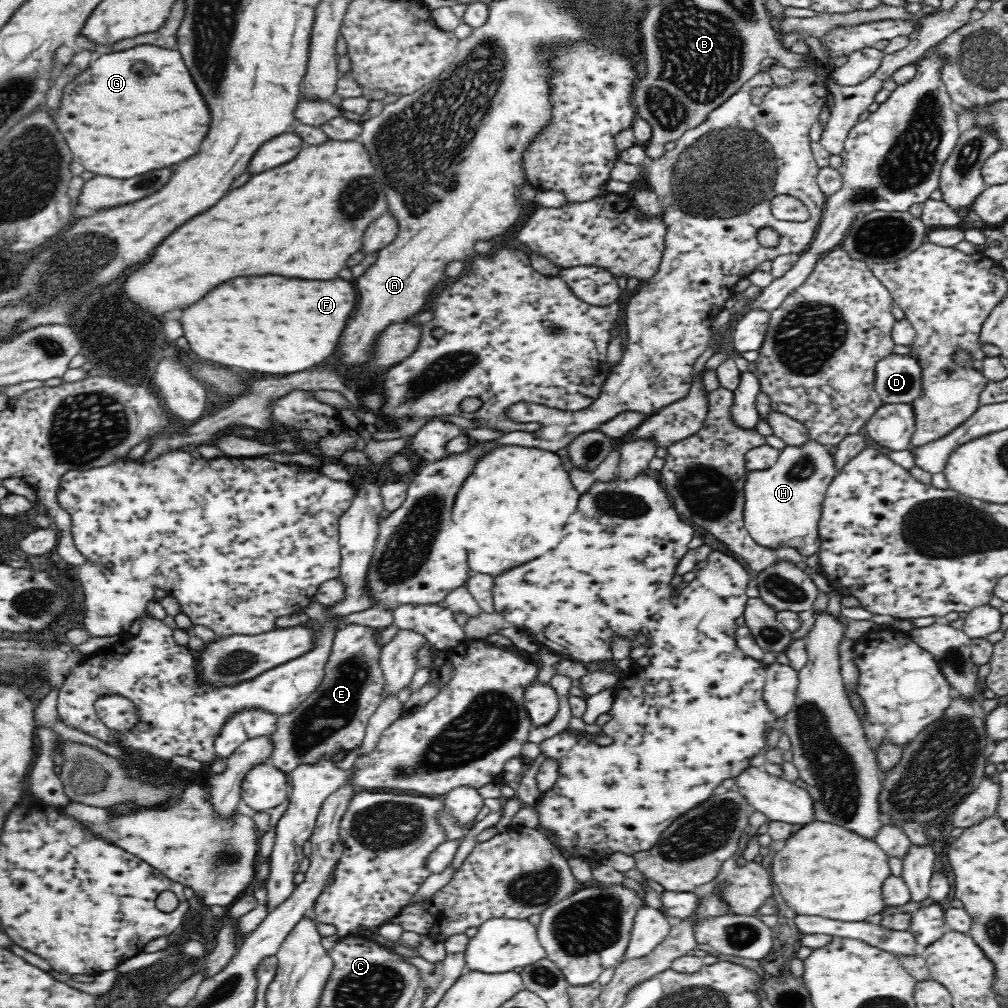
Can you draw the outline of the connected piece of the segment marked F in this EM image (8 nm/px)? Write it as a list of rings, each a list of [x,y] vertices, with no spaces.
[[[280,274],[266,276],[240,276],[216,286],[208,292],[204,300],[186,306],[180,316],[184,328],[184,338],[190,342],[192,352],[206,362],[236,366],[244,370],[256,370],[266,374],[292,374],[308,370],[330,354],[334,354],[338,334],[344,328],[348,314],[356,304],[356,290],[350,282],[328,280],[328,282],[310,282],[302,278],[284,278]]]

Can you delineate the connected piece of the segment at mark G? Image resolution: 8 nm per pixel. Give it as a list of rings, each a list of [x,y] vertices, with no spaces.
[[[144,44],[140,46],[134,46],[132,49],[120,52],[111,52],[107,54],[93,53],[93,60],[89,63],[88,68],[83,70],[79,75],[74,77],[63,89],[61,107],[58,111],[58,115],[55,116],[54,121],[58,125],[58,129],[62,131],[68,146],[72,148],[74,152],[74,158],[80,160],[88,172],[94,172],[98,176],[112,176],[112,178],[132,178],[132,176],[138,176],[138,174],[144,174],[148,170],[154,170],[154,168],[164,168],[164,166],[170,166],[170,164],[176,164],[176,162],[182,162],[186,158],[190,158],[192,154],[198,152],[206,132],[208,132],[208,126],[210,126],[210,112],[190,76],[190,72],[186,70],[184,62],[182,62],[182,56],[180,52],[176,50],[168,50],[167,47],[160,48],[160,46],[152,46],[150,44]]]

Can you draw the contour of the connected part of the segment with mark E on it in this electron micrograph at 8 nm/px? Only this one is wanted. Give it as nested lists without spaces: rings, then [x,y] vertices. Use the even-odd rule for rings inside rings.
[[[350,626],[338,629],[333,636],[331,653],[324,670],[324,678],[320,686],[308,696],[292,714],[284,714],[277,718],[275,731],[271,734],[276,741],[276,748],[272,752],[272,762],[276,768],[284,773],[294,772],[298,766],[314,766],[322,762],[339,750],[352,750],[362,744],[366,726],[370,716],[381,704],[381,690],[384,686],[384,677],[380,666],[380,648],[375,644],[375,634],[378,629],[367,626]]]

